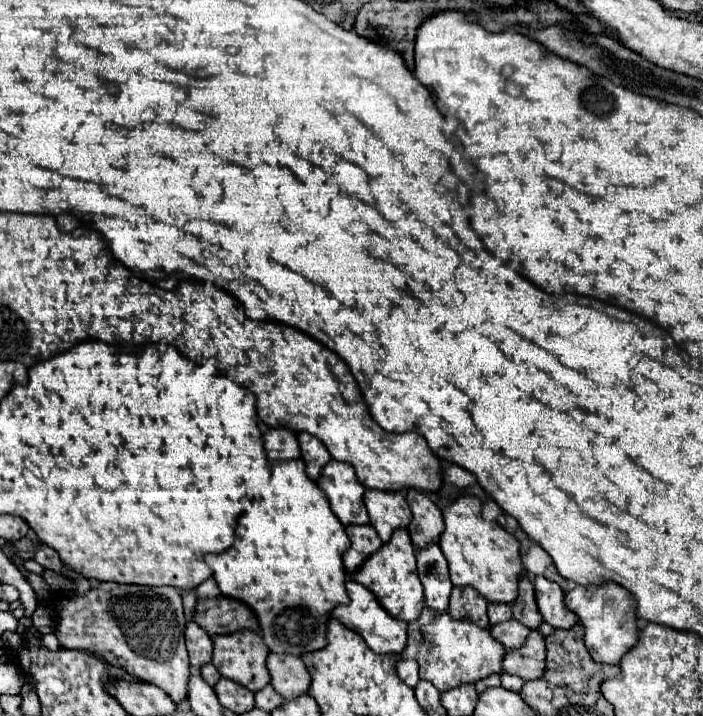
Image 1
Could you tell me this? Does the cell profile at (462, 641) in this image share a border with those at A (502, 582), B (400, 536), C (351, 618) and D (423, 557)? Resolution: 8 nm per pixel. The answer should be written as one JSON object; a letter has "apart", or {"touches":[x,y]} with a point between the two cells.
{"A":"apart","B":{"touches":[419,615]},"C":{"touches":[406,641]},"D":{"touches":[434,611]}}

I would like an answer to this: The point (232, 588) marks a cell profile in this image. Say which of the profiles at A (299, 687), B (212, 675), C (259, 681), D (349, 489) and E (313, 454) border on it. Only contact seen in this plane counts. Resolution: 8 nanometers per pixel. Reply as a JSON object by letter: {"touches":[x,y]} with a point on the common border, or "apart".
{"A":{"touches":[285,653]},"B":"apart","C":{"touches":[264,642]},"D":{"touches":[330,505]},"E":{"touches":[306,471]}}

